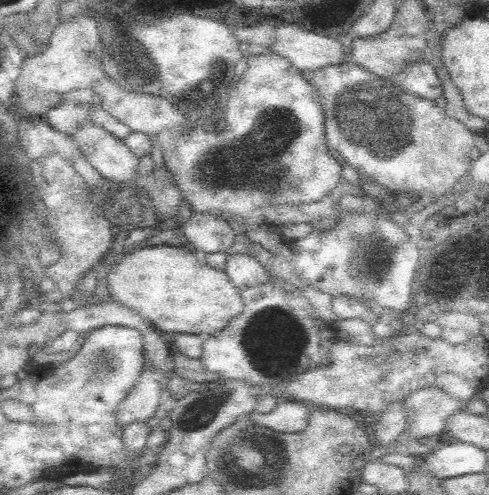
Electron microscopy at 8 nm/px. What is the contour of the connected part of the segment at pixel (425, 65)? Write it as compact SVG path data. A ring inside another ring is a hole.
M424 60L412 62L408 64L404 70L400 70L398 74L390 76L404 92L418 96L418 98L428 98L434 100L440 98L444 94L444 86L442 80L438 78L436 66Z

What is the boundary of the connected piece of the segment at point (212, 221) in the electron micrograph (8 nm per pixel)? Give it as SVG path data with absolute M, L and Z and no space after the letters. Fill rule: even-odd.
M192 212L190 220L182 224L184 238L188 240L194 252L214 254L214 252L228 252L236 242L236 232L230 228L224 216Z

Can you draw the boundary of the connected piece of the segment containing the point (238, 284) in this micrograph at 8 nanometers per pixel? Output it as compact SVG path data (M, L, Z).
M250 254L228 256L228 262L226 262L224 270L226 270L226 276L230 278L230 282L234 284L236 290L246 290L250 286L270 282L266 266L256 262L256 258L250 256Z

